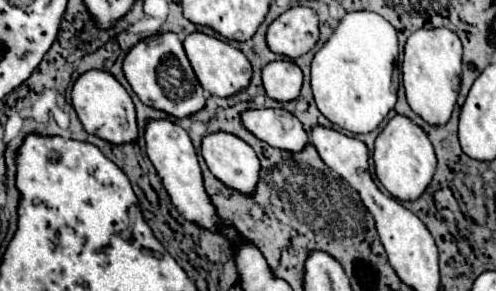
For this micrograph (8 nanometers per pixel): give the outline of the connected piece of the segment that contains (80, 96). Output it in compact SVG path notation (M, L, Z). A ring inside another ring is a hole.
M88 71L86 75L80 75L72 87L72 105L80 123L90 135L96 135L114 145L136 143L138 123L132 97L112 75L106 75L106 71Z

